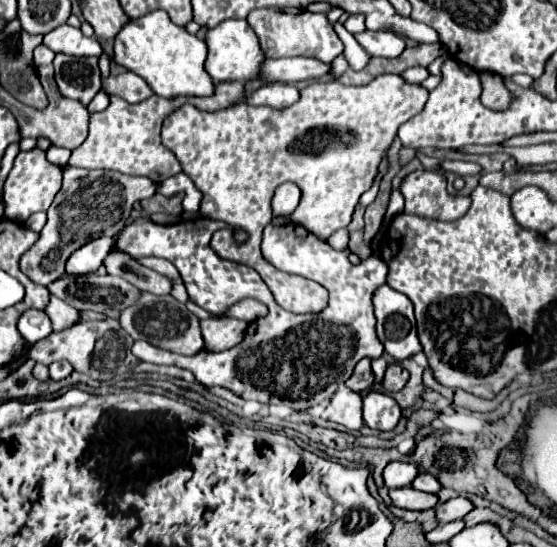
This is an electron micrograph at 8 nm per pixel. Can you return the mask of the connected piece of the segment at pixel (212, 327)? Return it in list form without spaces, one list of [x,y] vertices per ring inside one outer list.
[[[208,318],[202,320],[202,334],[206,350],[228,350],[244,338],[246,322],[232,318]]]

